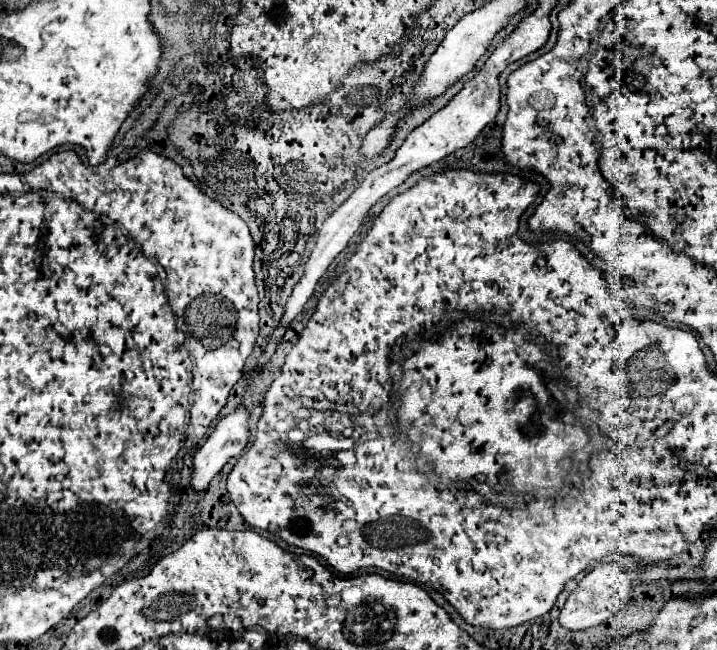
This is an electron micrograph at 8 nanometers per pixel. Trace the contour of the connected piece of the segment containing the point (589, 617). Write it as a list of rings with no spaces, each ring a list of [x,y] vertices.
[[[597,564],[581,582],[579,586],[569,594],[565,606],[559,612],[559,624],[571,632],[587,630],[593,626],[603,624],[605,620],[613,618],[617,612],[625,610],[631,602],[633,586],[629,582],[629,574],[621,572],[615,564]]]

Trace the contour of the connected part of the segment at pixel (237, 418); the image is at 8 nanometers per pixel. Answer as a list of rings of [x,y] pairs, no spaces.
[[[237,406],[231,414],[223,416],[217,422],[213,434],[207,442],[193,454],[193,474],[191,474],[191,488],[195,492],[205,492],[209,482],[221,472],[221,468],[233,458],[243,452],[249,440],[247,428],[249,412],[245,406]]]

